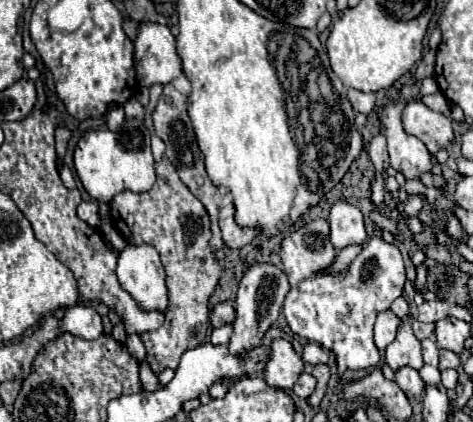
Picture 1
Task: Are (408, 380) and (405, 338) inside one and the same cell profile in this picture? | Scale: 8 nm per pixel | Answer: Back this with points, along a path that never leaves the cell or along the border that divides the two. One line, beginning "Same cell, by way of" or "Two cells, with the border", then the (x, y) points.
Two cells, with the border (395, 372), (402, 370), (404, 367), (411, 367), (412, 369), (418, 371)

